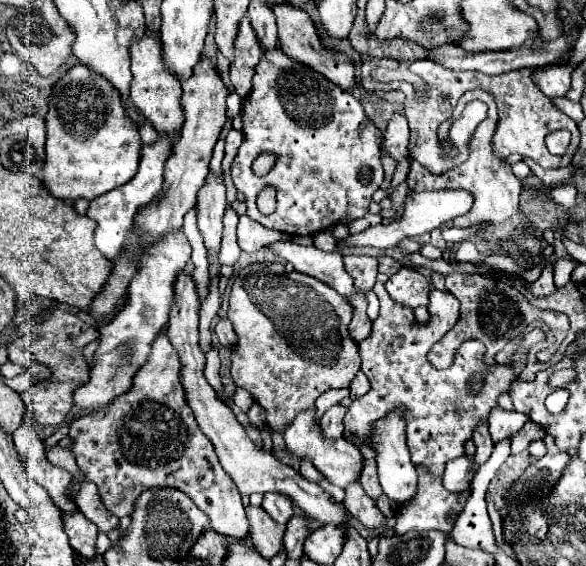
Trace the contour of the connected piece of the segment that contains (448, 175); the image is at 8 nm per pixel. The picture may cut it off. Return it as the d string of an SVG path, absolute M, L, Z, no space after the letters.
M480 89L464 93L451 117L458 119L464 110L464 105L474 101L474 99L480 99L488 105L488 117L478 125L478 129L476 129L476 133L470 141L468 161L462 163L460 167L454 167L454 169L446 171L444 175L432 175L422 165L412 163L410 173L406 177L406 185L408 185L410 191L434 191L434 189L466 189L466 191L470 191L474 195L472 209L464 217L458 217L458 219L452 219L452 221L444 223L440 229L452 229L452 227L470 229L470 227L476 227L476 225L482 225L482 223L490 223L486 227L486 233L484 233L484 243L488 245L488 249L498 249L498 247L502 247L502 243L510 243L512 247L516 247L516 253L520 253L520 257L526 259L526 263L534 263L536 259L540 259L542 241L534 235L536 225L520 209L520 203L518 203L520 181L512 175L510 165L506 165L504 159L498 159L492 153L492 147L490 147L492 135L494 135L494 129L496 129L496 121L498 121L496 103L494 103L492 95L488 95L486 91L480 91Z

